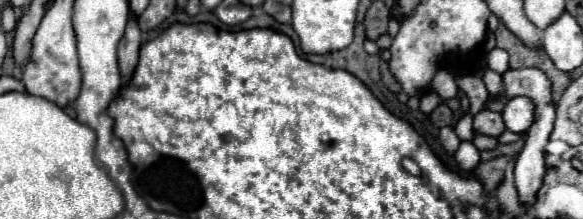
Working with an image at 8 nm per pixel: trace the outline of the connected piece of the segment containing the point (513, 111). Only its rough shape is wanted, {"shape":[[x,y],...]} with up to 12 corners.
{"shape":[[511,98],[501,114],[507,130],[525,134],[533,124],[533,104]]}

